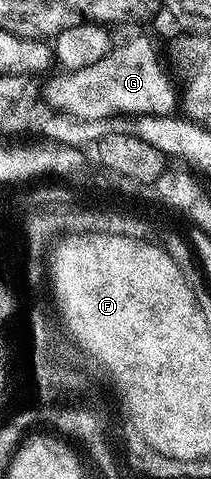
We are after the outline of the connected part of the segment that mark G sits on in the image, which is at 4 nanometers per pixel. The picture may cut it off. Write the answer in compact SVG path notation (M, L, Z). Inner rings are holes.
M137 36L127 40L124 44L116 43L101 62L93 62L93 66L73 68L64 71L61 75L52 75L47 84L47 100L52 104L56 113L72 116L75 120L102 120L110 121L110 116L120 112L126 118L137 116L169 116L177 106L177 84L167 77L163 69L163 60L159 57L159 48L147 36Z

